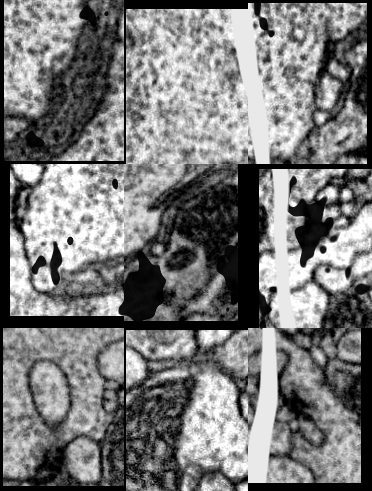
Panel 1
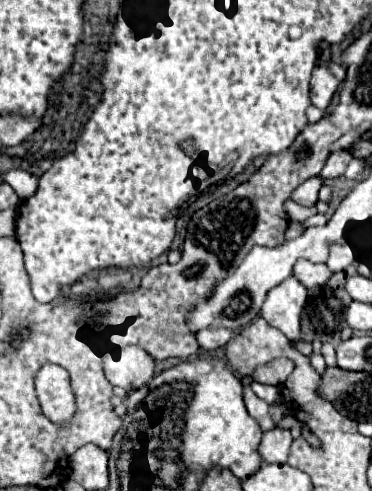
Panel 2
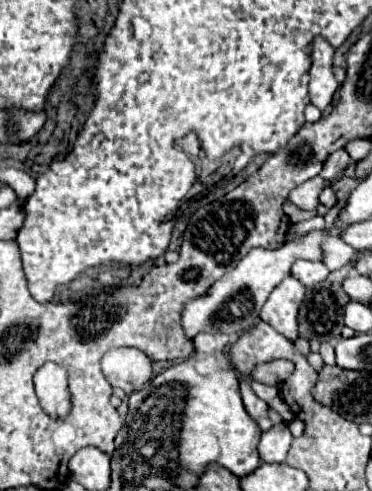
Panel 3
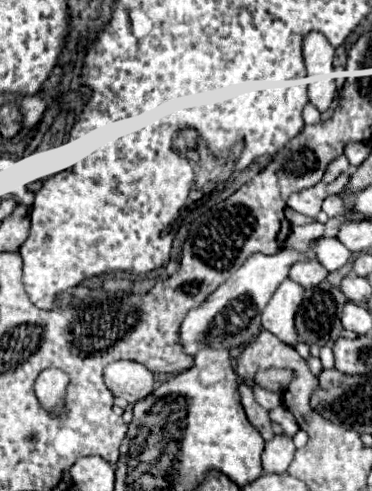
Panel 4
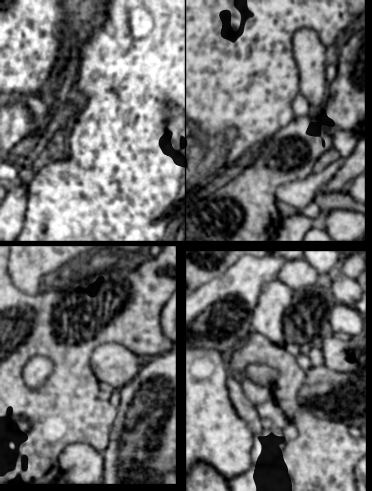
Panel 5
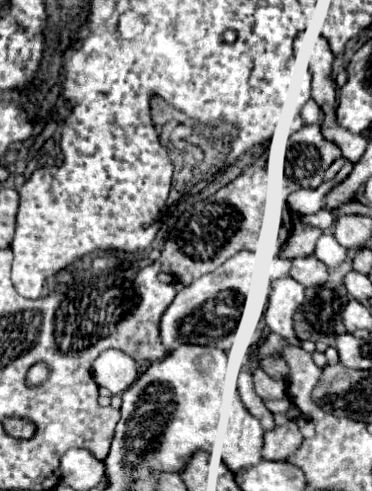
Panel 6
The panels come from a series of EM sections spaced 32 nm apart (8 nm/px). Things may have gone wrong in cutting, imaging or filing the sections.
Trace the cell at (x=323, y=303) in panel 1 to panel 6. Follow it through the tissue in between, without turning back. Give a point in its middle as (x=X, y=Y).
(x=287, y=293)

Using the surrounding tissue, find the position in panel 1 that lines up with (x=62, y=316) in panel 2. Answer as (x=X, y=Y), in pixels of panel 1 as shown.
(x=59, y=304)

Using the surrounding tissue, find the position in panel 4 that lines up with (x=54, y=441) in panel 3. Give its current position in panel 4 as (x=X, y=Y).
(x=56, y=447)

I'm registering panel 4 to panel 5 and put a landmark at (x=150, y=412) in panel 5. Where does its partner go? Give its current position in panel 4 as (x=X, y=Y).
(x=163, y=428)

